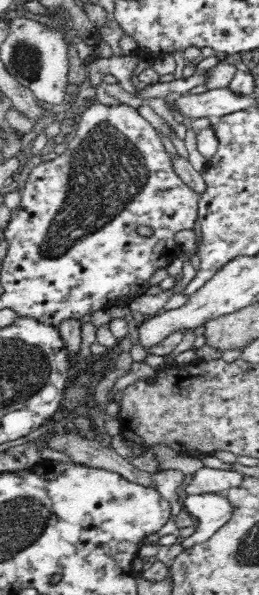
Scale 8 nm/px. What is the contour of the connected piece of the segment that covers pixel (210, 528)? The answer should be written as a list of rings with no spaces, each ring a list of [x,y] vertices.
[[[204,493],[188,495],[184,498],[183,509],[197,520],[198,526],[194,533],[182,539],[179,543],[178,535],[169,534],[160,539],[160,546],[180,544],[183,551],[190,550],[198,544],[204,544],[223,524],[232,516],[232,505],[223,493]]]

